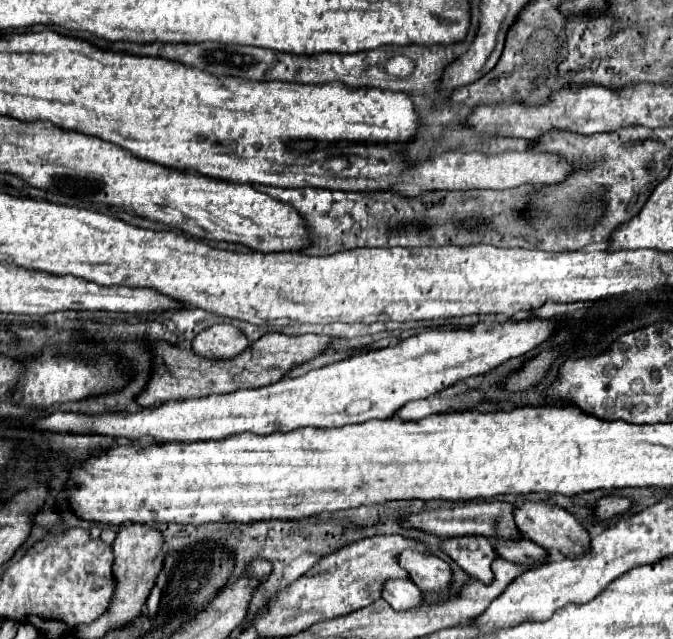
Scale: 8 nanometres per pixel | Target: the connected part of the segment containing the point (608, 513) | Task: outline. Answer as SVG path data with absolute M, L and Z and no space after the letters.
M607 496L607 498L601 498L597 502L597 516L601 520L607 520L607 518L611 518L615 514L621 514L621 512L629 510L629 506L631 506L629 500L621 498L621 496Z

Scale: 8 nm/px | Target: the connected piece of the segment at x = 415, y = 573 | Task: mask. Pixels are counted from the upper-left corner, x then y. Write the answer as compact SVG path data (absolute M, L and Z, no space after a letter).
M405 550L399 556L399 564L409 572L411 580L425 594L441 594L451 586L453 570L445 560L437 556L425 556L415 550Z

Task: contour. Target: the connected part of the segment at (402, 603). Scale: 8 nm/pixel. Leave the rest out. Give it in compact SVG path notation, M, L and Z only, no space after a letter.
M389 580L383 588L383 600L395 610L409 610L419 608L425 602L425 596L411 580Z

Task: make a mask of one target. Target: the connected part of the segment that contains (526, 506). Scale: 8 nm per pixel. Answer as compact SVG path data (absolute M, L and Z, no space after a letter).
M523 502L523 506L517 510L517 526L535 544L543 546L545 550L559 552L567 558L583 556L589 550L589 530L571 512L559 506L547 506L545 502Z

